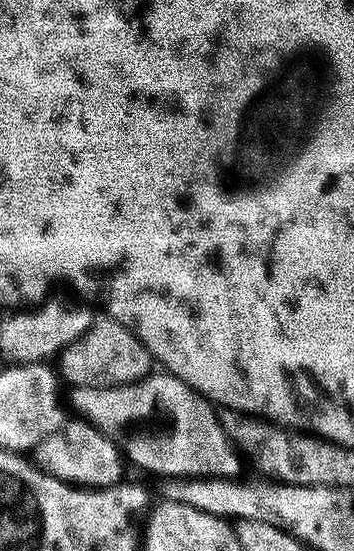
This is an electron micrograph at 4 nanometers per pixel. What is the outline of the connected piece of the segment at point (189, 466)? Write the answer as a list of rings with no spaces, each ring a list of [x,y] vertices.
[[[152,371],[139,381],[117,387],[75,387],[70,390],[71,405],[88,425],[99,429],[119,446],[128,462],[166,477],[238,478],[241,457],[227,440],[216,406],[195,389],[166,371]]]

